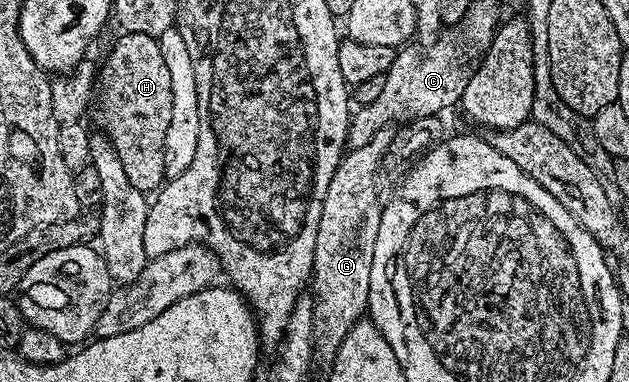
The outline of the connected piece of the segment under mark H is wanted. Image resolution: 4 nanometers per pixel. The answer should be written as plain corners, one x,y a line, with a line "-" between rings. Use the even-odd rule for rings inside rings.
137,33
120,35
112,45
106,71
103,75
101,72
98,87
110,89
114,99
124,105
120,109
120,117
116,119
116,127
106,136
118,153
118,159
122,159
122,171
126,171
126,179
130,179
130,183
134,183
134,187
146,195
159,190
166,181
164,152
172,110
170,71
162,59
159,40

